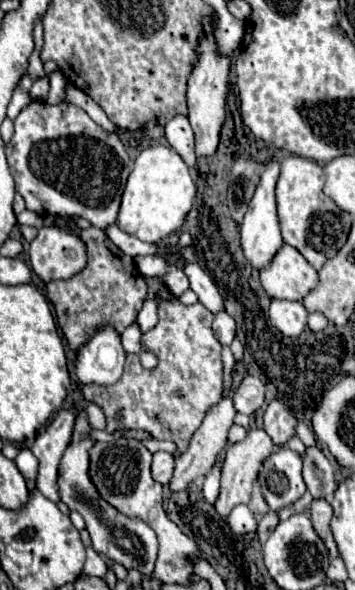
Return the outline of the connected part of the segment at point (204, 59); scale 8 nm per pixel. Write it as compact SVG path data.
M208 27L210 35L206 35L196 47L198 63L188 79L188 119L196 137L196 155L208 157L216 153L220 129L226 115L226 93L228 93L228 73L230 73L230 57L216 57L216 49L212 49L212 33L214 27Z

